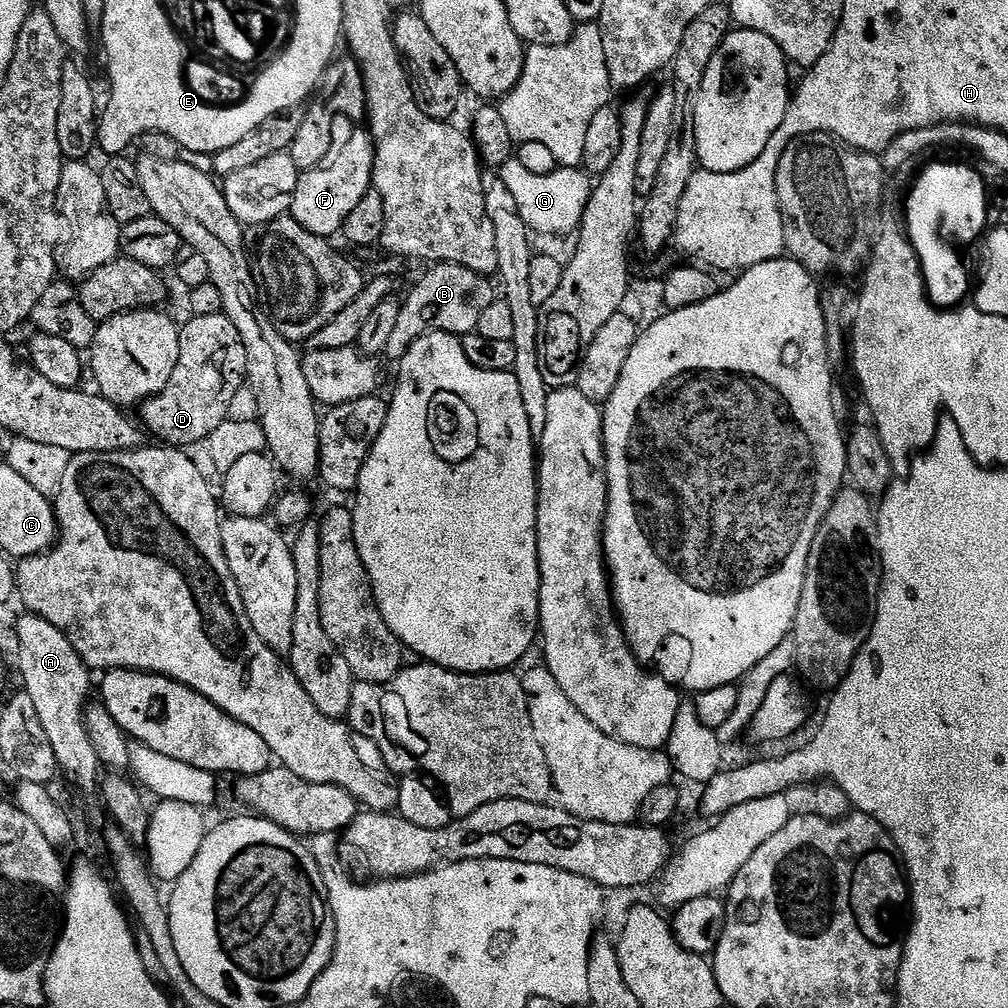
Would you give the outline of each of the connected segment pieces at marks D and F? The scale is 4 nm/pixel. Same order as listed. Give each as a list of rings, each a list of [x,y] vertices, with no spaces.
[[[221,314],[211,317],[205,324],[208,325],[201,332],[191,332],[186,326],[180,328],[180,357],[170,382],[157,396],[145,400],[138,408],[143,427],[160,439],[157,441],[168,446],[188,446],[184,444],[196,444],[199,440],[200,443],[207,441],[208,436],[214,434],[214,430],[218,430],[218,426],[222,426],[224,420],[229,419],[231,412],[228,411],[231,410],[240,387],[245,387],[246,384],[246,346],[238,330],[234,330],[234,322],[230,322],[228,316]]]
[[[367,131],[354,133],[348,145],[339,152],[340,149],[327,166],[305,171],[301,175],[290,209],[291,219],[314,235],[325,238],[332,238],[335,232],[337,235],[343,229],[358,202],[362,202],[362,198],[366,198],[366,194],[374,188],[372,171],[376,169],[376,141],[371,135]]]

